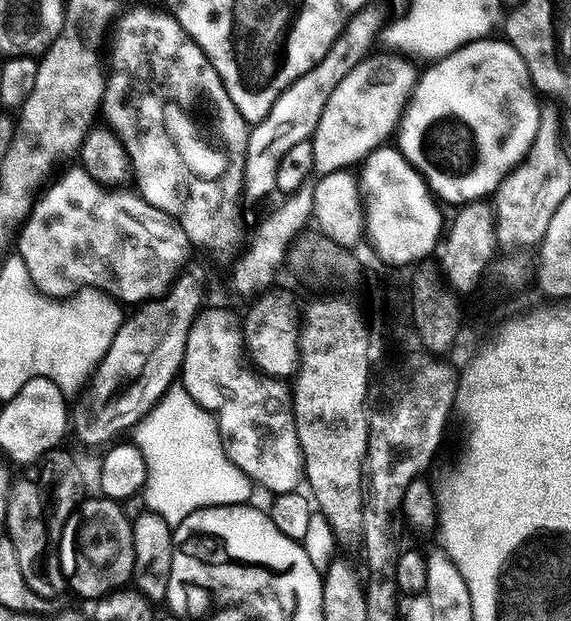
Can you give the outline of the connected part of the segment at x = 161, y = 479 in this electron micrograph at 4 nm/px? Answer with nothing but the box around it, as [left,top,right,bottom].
[134,383,253,527]

